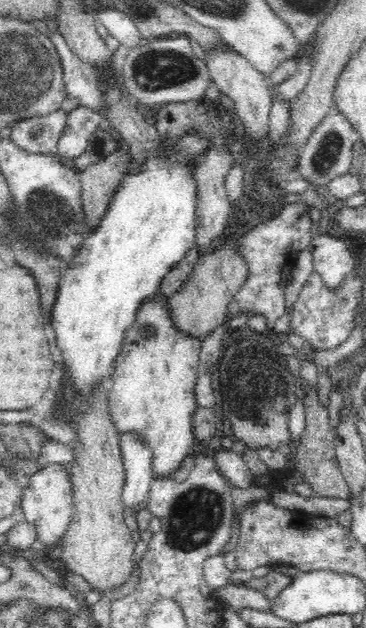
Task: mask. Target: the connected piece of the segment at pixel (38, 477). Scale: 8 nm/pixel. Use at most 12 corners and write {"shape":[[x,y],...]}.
{"shape":[[44,465],[22,494],[37,540],[61,541],[73,515],[66,466]]}

